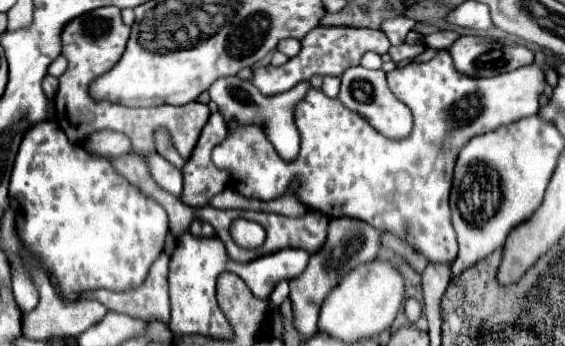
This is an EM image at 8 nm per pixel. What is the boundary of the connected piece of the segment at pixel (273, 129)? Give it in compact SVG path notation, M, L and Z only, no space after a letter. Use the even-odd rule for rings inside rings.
M221 77L209 87L209 95L211 95L211 101L219 105L219 111L225 117L225 121L229 123L231 131L235 127L239 127L239 125L259 123L259 125L263 125L263 129L265 129L269 141L273 143L275 151L285 161L293 161L297 157L297 153L299 153L299 133L297 133L295 123L293 123L293 107L295 107L297 101L303 99L307 89L309 89L309 81L301 81L293 89L285 91L285 93L265 97L265 95L259 93L259 89L255 89L253 83L241 81L239 77Z

